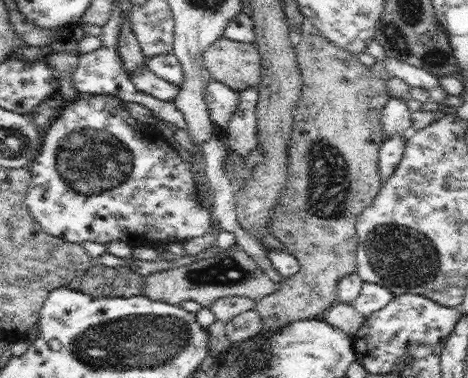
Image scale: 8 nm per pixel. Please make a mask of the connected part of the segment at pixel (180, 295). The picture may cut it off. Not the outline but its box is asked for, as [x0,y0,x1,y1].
[144,242,278,307]

